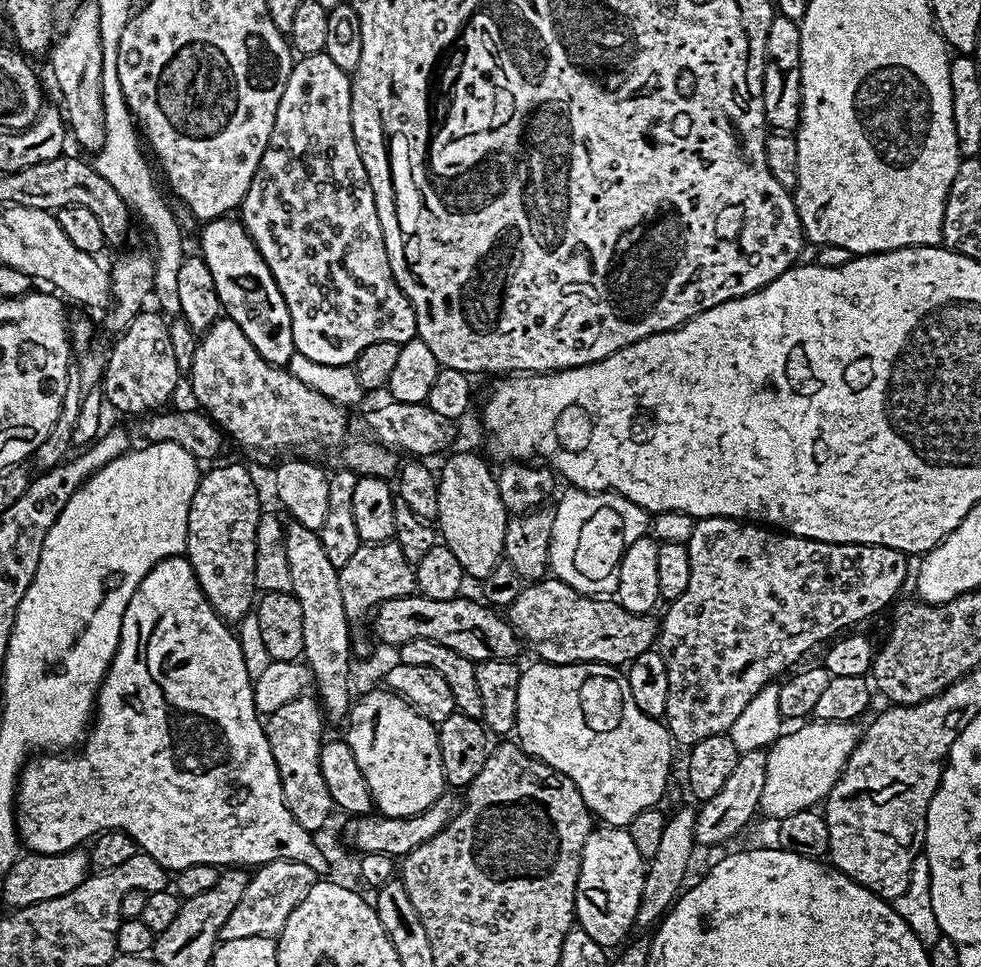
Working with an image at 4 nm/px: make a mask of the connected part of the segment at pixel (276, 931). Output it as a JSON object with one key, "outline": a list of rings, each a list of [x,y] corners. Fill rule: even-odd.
{"outline":[[[275,860],[269,864],[259,865],[249,878],[244,895],[238,906],[230,913],[230,918],[222,926],[220,940],[230,938],[258,938],[259,936],[279,937],[286,918],[294,911],[294,906],[306,898],[310,886],[314,886],[318,874],[301,860]]]}

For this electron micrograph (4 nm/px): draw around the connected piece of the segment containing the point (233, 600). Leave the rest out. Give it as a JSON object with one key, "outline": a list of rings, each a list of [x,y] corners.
{"outline":[[[224,464],[203,473],[188,511],[186,558],[198,578],[202,594],[229,625],[239,625],[258,600],[254,582],[256,527],[262,515],[260,492],[240,464]]]}

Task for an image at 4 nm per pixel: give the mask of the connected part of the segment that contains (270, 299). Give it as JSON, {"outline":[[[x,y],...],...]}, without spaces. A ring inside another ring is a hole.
{"outline":[[[239,219],[209,220],[201,228],[204,229],[200,232],[198,252],[204,257],[206,266],[210,266],[210,274],[214,274],[214,286],[227,319],[238,322],[242,334],[250,338],[263,360],[287,366],[290,358],[297,355],[294,330],[290,326],[286,298],[282,290],[278,290],[274,274],[270,274],[270,266],[266,266],[262,254]]]}

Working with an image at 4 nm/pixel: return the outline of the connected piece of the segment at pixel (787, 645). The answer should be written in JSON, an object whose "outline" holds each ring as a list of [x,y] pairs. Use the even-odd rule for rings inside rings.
{"outline":[[[706,516],[697,519],[694,534],[690,534],[687,546],[690,554],[690,582],[686,585],[686,591],[677,600],[671,601],[667,605],[668,613],[665,614],[664,620],[662,616],[658,637],[658,651],[666,662],[666,675],[670,677],[670,694],[666,698],[663,719],[666,721],[668,732],[677,745],[691,746],[702,742],[702,738],[725,735],[729,728],[734,726],[735,719],[742,713],[742,710],[746,709],[750,700],[778,678],[775,676],[781,675],[780,677],[783,677],[789,670],[795,669],[801,663],[799,660],[811,648],[818,647],[820,643],[823,645],[825,642],[831,641],[837,634],[856,626],[851,626],[851,624],[856,624],[859,620],[864,620],[867,616],[882,611],[884,607],[887,609],[897,599],[895,596],[899,594],[904,579],[907,576],[909,579],[910,576],[910,568],[908,572],[909,557],[890,546],[831,544],[830,542],[807,540],[801,536],[790,536],[783,530],[773,530],[771,527],[761,526],[756,522],[732,520],[729,516]]]}

